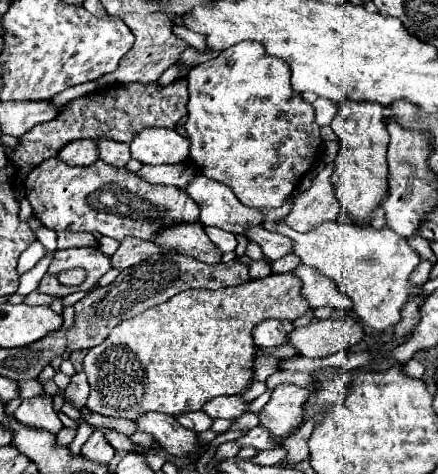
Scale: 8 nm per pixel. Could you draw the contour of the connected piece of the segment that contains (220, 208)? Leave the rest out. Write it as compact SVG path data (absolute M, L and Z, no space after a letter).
M196 175L186 193L198 203L202 225L212 225L232 235L246 235L246 225L262 225L262 211L242 205L230 187Z

